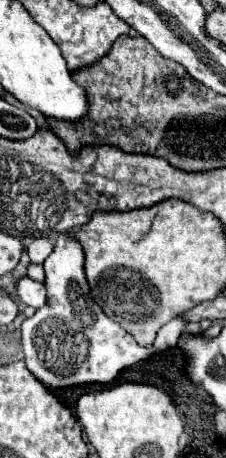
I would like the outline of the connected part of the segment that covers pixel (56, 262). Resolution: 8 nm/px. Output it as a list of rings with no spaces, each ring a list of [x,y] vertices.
[[[62,233],[56,239],[54,251],[44,261],[44,273],[46,305],[36,309],[30,319],[24,319],[20,331],[28,369],[52,389],[82,383],[110,383],[122,369],[128,369],[130,365],[136,365],[160,351],[176,347],[178,337],[188,327],[186,319],[176,317],[160,329],[154,345],[138,345],[134,337],[124,333],[116,321],[108,319],[90,297],[90,285],[84,275],[84,251],[70,233]]]

